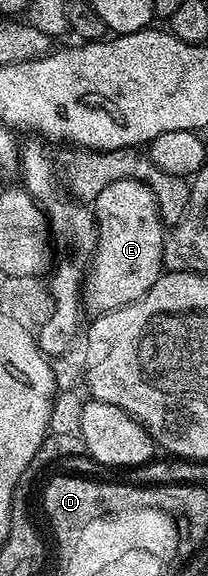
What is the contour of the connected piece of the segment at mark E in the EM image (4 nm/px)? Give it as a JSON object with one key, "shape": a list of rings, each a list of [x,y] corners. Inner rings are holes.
{"shape":[[[121,180],[112,182],[112,186],[104,186],[104,190],[100,190],[100,194],[92,202],[92,211],[94,221],[98,224],[98,245],[82,285],[82,303],[87,313],[101,314],[139,300],[141,296],[148,294],[148,290],[152,290],[154,283],[162,277],[164,225],[158,215],[156,194],[148,186],[144,186],[144,182],[135,180]]]}

